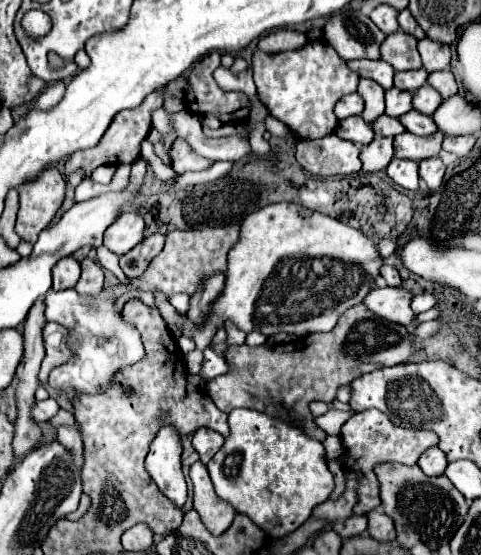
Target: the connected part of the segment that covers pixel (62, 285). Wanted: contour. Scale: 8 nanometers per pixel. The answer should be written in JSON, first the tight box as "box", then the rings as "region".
{"box":[52,257,80,291],"region":[[[64,257],[60,259],[60,263],[56,263],[52,275],[54,275],[54,285],[52,285],[54,291],[72,289],[80,277],[80,263],[74,257]]]}

